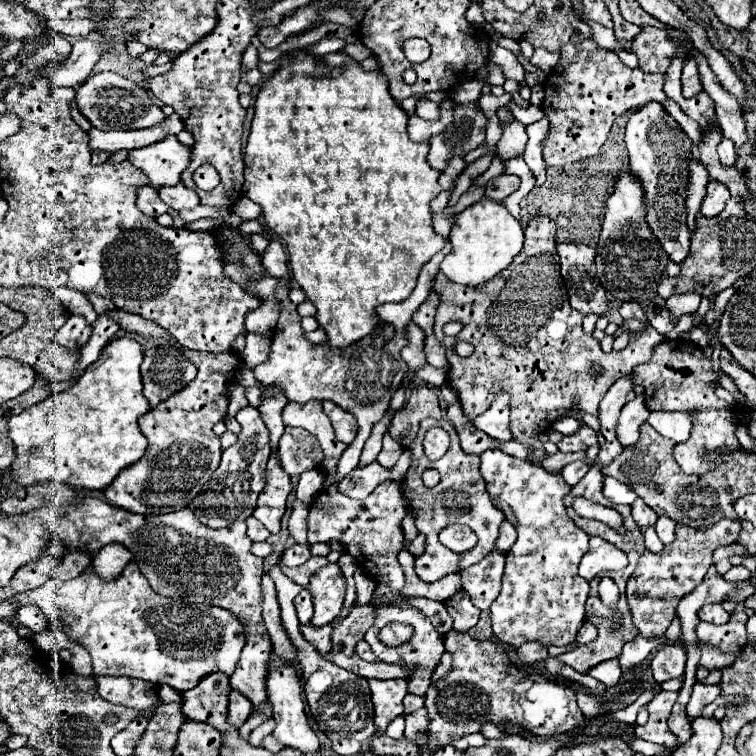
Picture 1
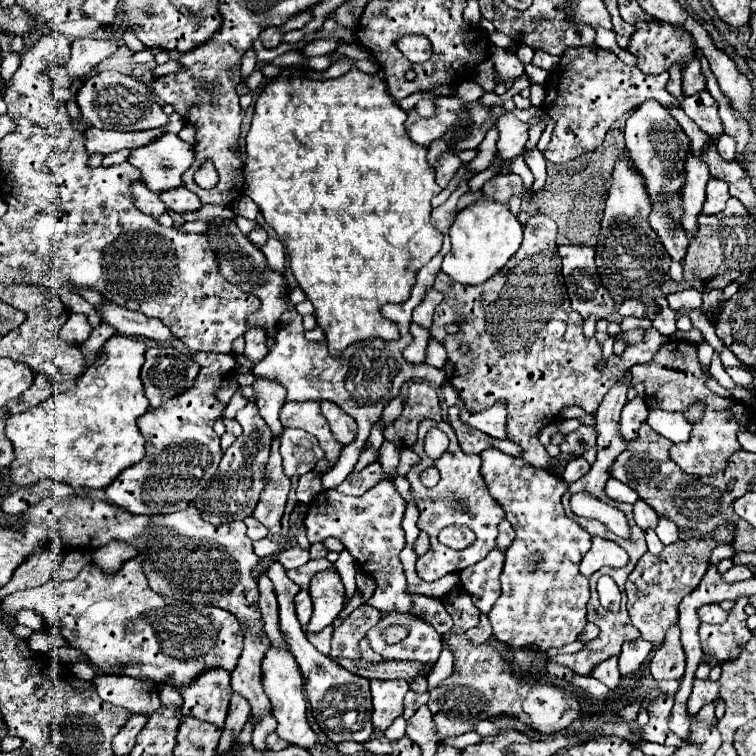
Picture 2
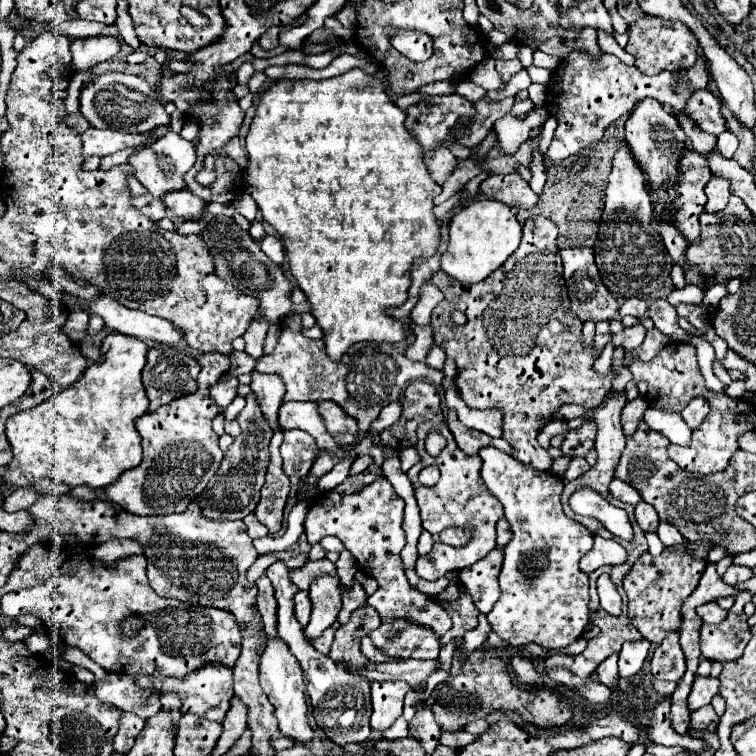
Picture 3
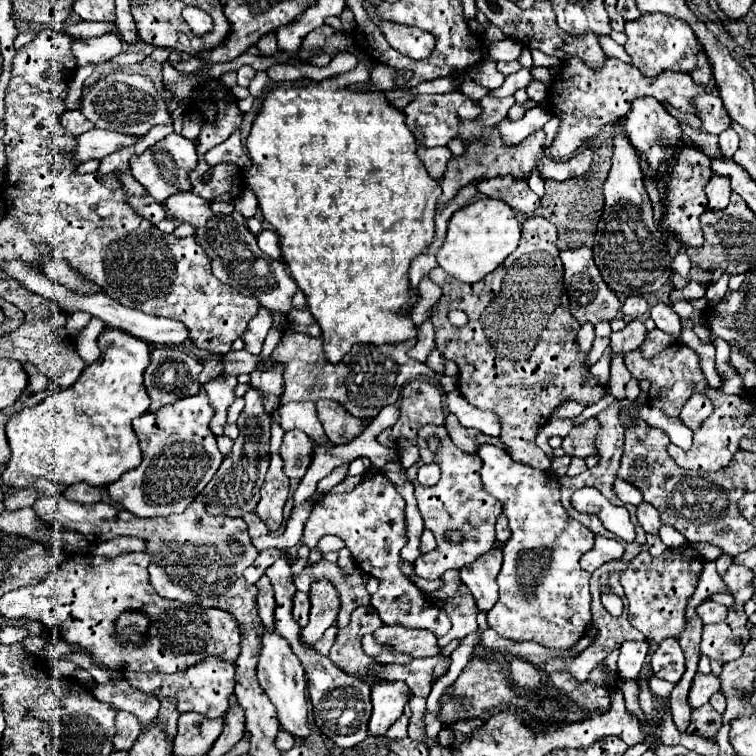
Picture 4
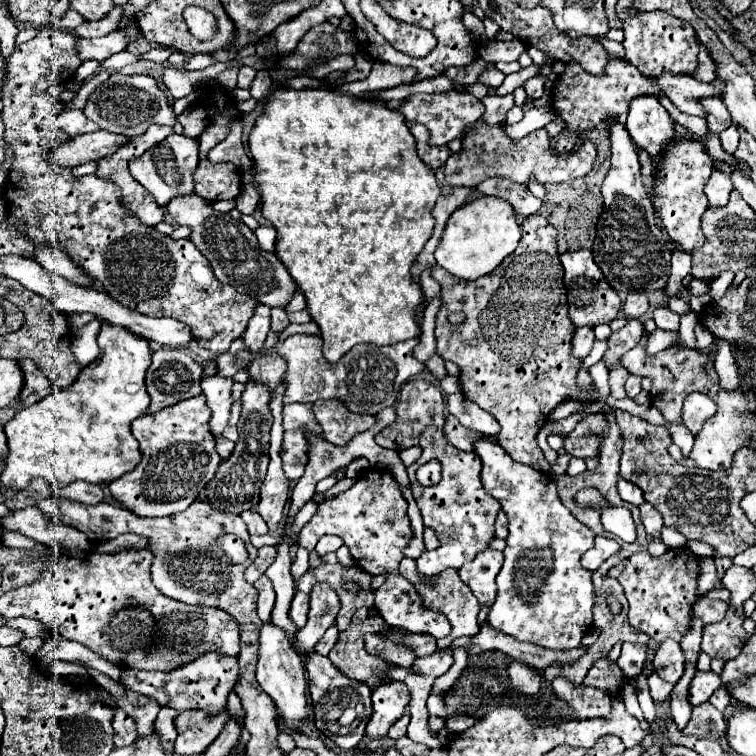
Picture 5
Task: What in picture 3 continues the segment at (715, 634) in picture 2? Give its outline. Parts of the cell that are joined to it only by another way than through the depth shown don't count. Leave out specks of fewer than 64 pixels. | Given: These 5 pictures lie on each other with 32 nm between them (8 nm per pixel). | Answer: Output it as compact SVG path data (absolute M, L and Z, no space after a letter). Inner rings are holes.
M740 592L736 596L734 606L728 610L728 618L720 622L718 626L714 624L702 624L702 656L716 660L716 662L728 662L736 660L744 646L750 640L750 628L746 624L748 616L744 614L744 606L750 602L752 594L750 592Z

